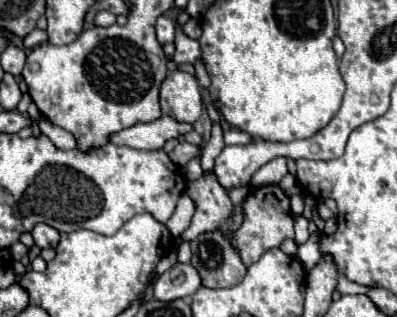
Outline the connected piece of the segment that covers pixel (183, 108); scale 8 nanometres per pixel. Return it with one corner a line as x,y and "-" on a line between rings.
173,71
161,85
161,111
179,123
195,123
203,112
199,83
185,71

